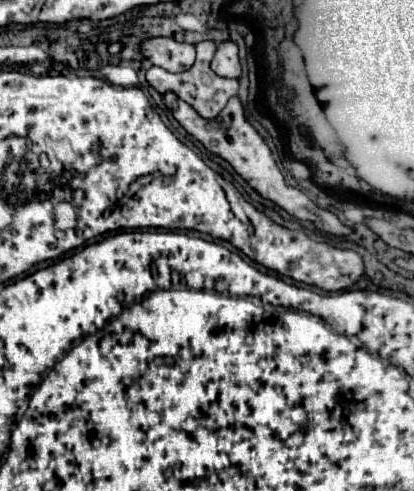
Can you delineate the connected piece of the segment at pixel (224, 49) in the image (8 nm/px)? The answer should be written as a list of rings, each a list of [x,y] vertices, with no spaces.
[[[220,42],[218,52],[212,60],[212,70],[222,78],[238,78],[240,76],[240,60],[238,48],[234,42]]]

